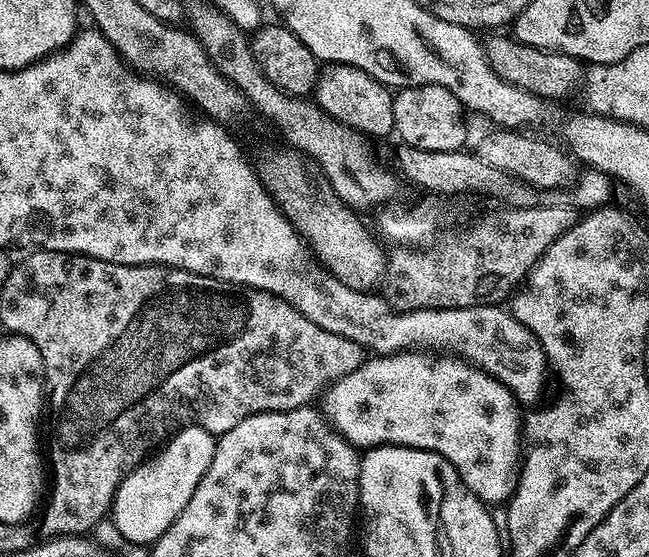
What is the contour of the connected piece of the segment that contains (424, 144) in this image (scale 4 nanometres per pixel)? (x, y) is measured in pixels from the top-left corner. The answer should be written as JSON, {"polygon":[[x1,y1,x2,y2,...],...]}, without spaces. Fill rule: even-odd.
{"polygon":[[414,86,401,88,393,95,394,132,403,143,418,150,442,150,459,152,468,140,468,124,464,121,466,109,463,104,442,86]]}

